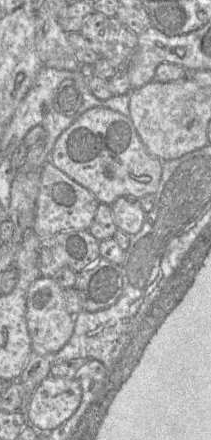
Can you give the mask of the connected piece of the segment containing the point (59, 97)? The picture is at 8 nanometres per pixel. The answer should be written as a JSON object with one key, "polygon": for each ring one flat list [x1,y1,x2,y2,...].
{"polygon":[[83,73,72,74,55,89,53,107,60,114,78,117,87,110,105,103,95,97,89,89]]}

